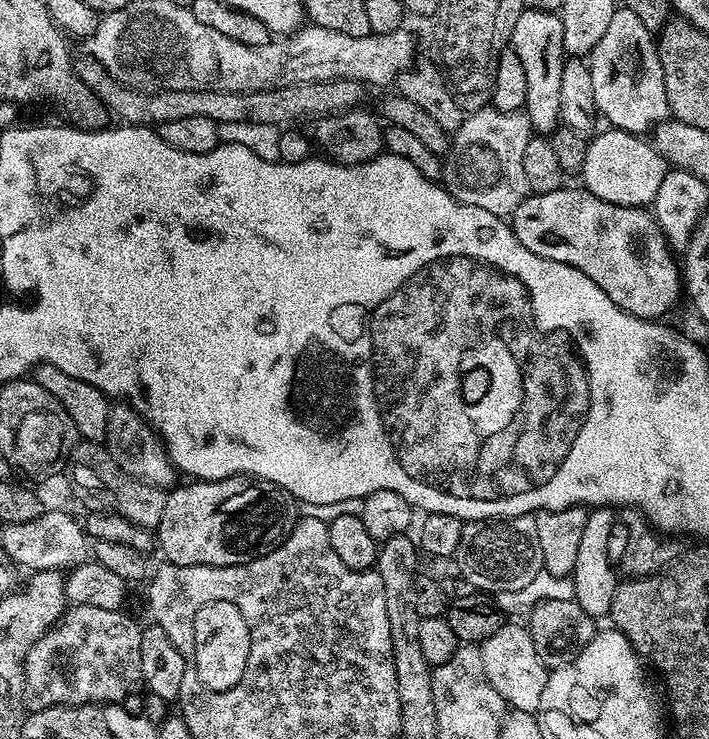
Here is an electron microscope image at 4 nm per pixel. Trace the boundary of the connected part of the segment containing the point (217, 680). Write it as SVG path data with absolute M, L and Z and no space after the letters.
M210 602L194 618L194 658L200 687L210 692L225 692L242 682L250 658L250 630L242 610L234 602Z

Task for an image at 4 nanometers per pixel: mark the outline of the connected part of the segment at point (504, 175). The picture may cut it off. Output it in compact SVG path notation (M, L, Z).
M489 106L467 113L462 126L451 137L450 147L442 160L443 187L461 204L478 206L478 210L490 210L490 214L501 218L511 217L512 212L518 210L520 203L530 195L522 158L526 154L526 142L530 142L533 135L528 113L523 110L503 112Z

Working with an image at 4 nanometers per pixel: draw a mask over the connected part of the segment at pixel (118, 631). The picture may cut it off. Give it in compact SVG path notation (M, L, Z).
M73 604L71 607L65 611L64 615L60 617L59 620L56 621L55 624L52 625L51 628L45 632L42 638L38 638L38 642L34 642L30 646L30 650L26 654L26 658L24 659L24 698L29 709L35 710L38 708L53 708L54 706L58 706L59 704L95 704L97 706L103 705L105 702L120 702L125 698L124 695L127 694L128 691L131 690L135 684L139 685L141 683L140 671L142 670L142 628L141 625L136 625L134 621L131 620L130 617L127 616L127 611L121 610L115 612L114 610L102 610L98 606L82 606L81 604Z

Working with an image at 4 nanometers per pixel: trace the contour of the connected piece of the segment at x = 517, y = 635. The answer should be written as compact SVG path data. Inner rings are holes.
M506 622L490 638L486 638L479 649L482 666L486 666L486 678L494 690L498 690L505 705L518 712L536 713L542 702L542 690L546 690L549 669L544 667L542 658L538 658L538 650L534 650L534 642L527 627L523 623Z

